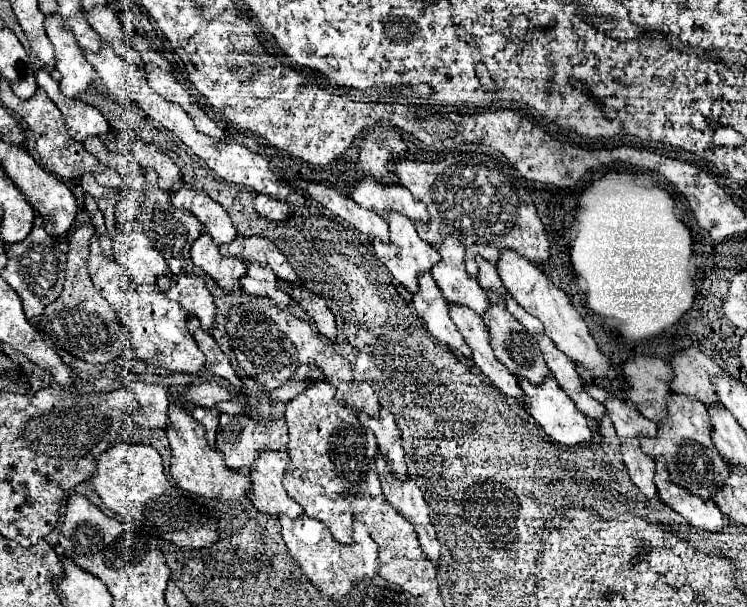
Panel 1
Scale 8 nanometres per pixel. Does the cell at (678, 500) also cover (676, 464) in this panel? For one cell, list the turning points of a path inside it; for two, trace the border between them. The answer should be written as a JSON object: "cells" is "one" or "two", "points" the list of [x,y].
{"cells":"two","points":[[654,459],[663,457],[671,482],[682,486],[691,494],[699,496],[703,500],[712,501]]}

